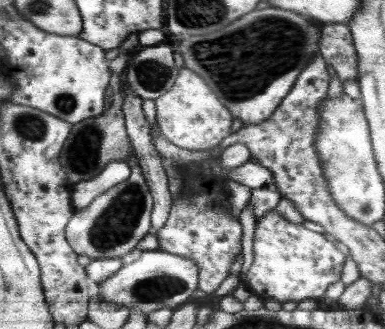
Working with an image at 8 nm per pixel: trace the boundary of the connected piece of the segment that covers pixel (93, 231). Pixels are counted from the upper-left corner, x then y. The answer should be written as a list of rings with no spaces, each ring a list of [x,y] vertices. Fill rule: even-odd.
[[[139,165],[132,166],[127,180],[98,196],[90,207],[81,211],[75,210],[73,218],[66,226],[66,239],[75,252],[92,260],[121,258],[131,252],[139,244],[139,240],[151,230],[153,202],[142,168]]]

